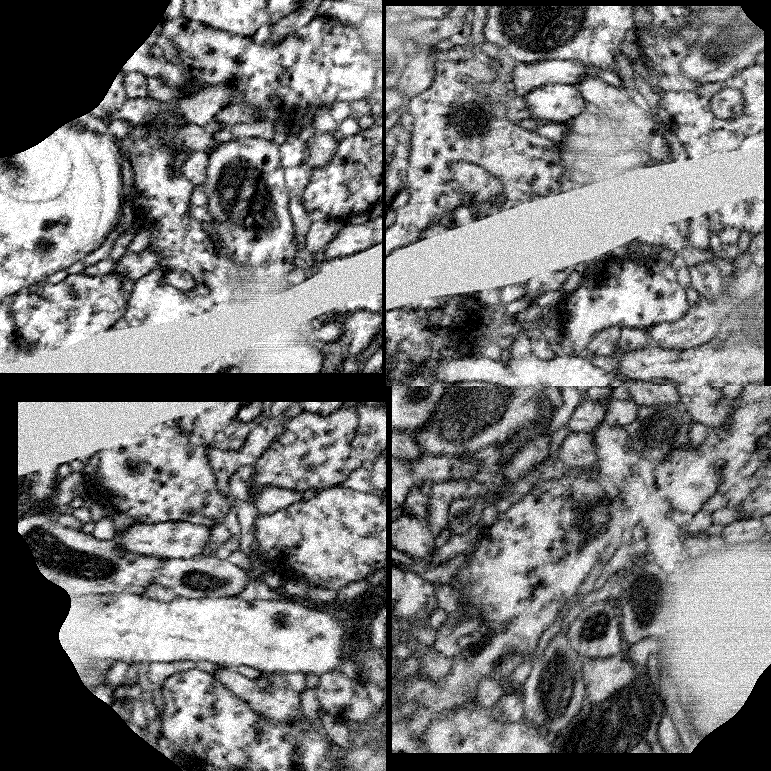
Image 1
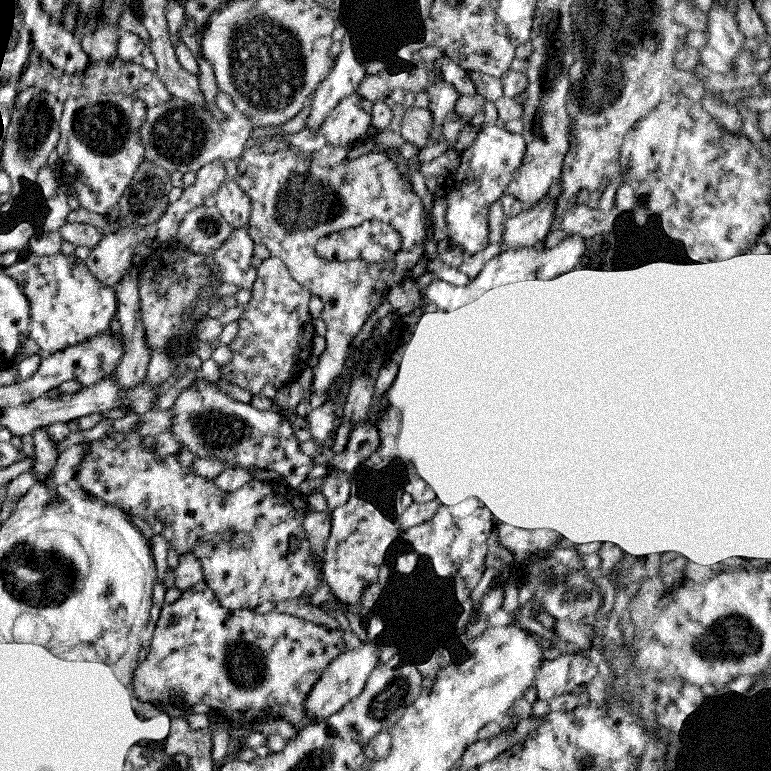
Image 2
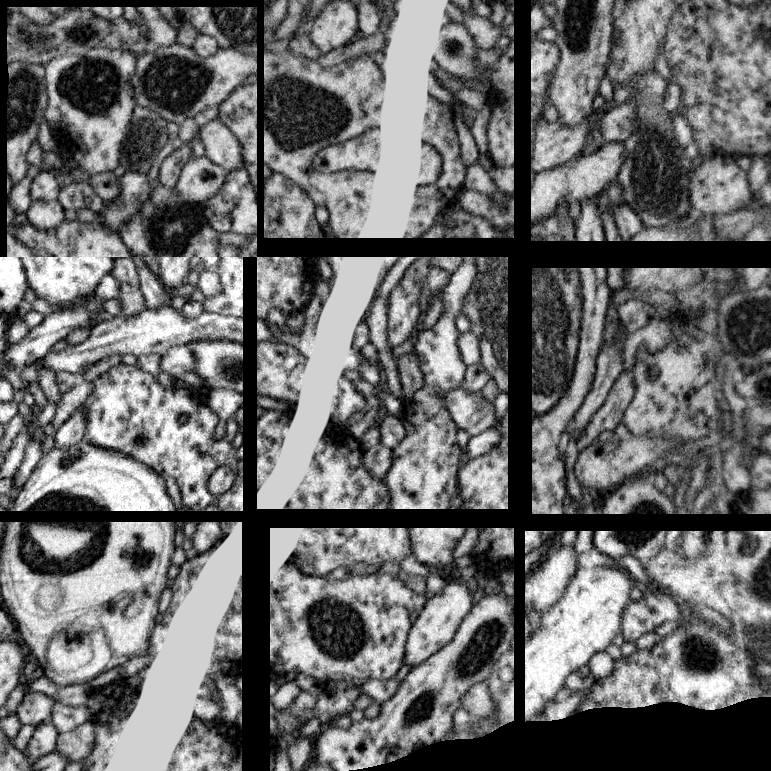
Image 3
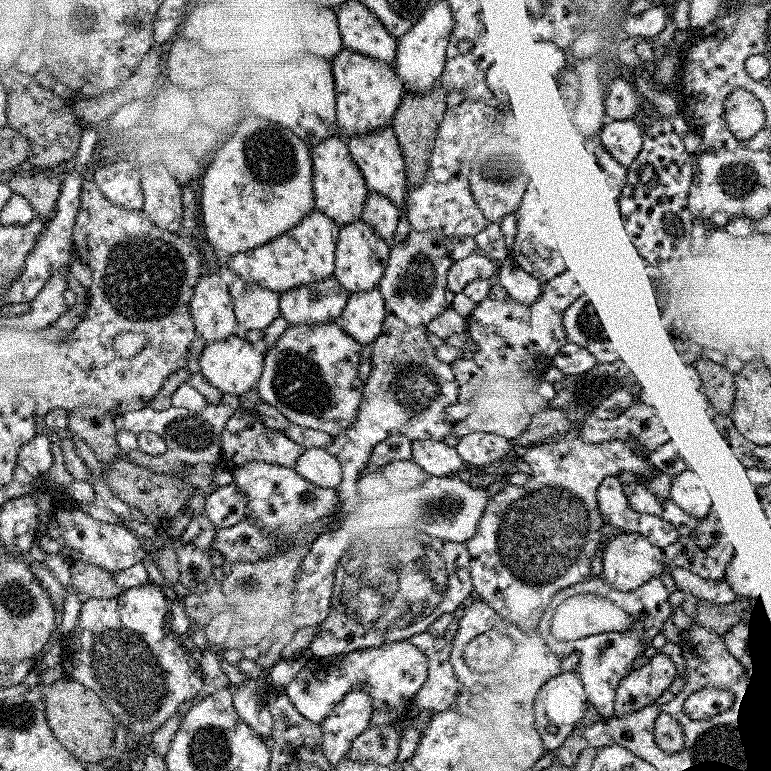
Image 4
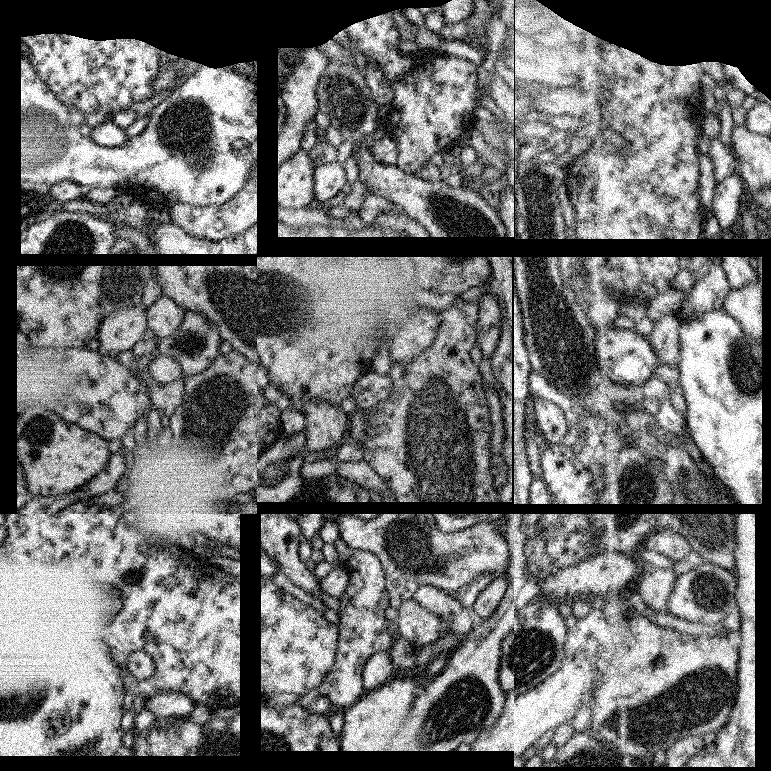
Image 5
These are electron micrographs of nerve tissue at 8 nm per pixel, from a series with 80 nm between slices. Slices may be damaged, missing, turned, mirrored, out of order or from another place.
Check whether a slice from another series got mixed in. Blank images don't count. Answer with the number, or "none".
4

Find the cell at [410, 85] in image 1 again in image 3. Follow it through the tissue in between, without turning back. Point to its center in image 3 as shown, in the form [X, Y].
[221, 147]

